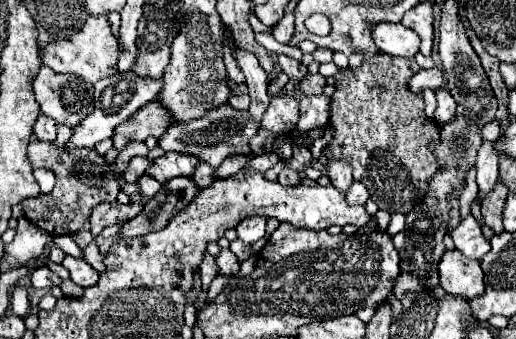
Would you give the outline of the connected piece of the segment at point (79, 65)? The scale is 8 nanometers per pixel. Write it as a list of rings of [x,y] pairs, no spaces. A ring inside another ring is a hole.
[[[87,16],[83,26],[71,38],[51,42],[45,48],[39,50],[39,56],[41,56],[43,64],[49,66],[51,70],[61,72],[61,74],[75,74],[75,76],[79,76],[83,80],[89,80],[93,84],[101,78],[113,76],[113,66],[115,66],[117,54],[119,54],[117,40],[111,34],[107,16]]]

